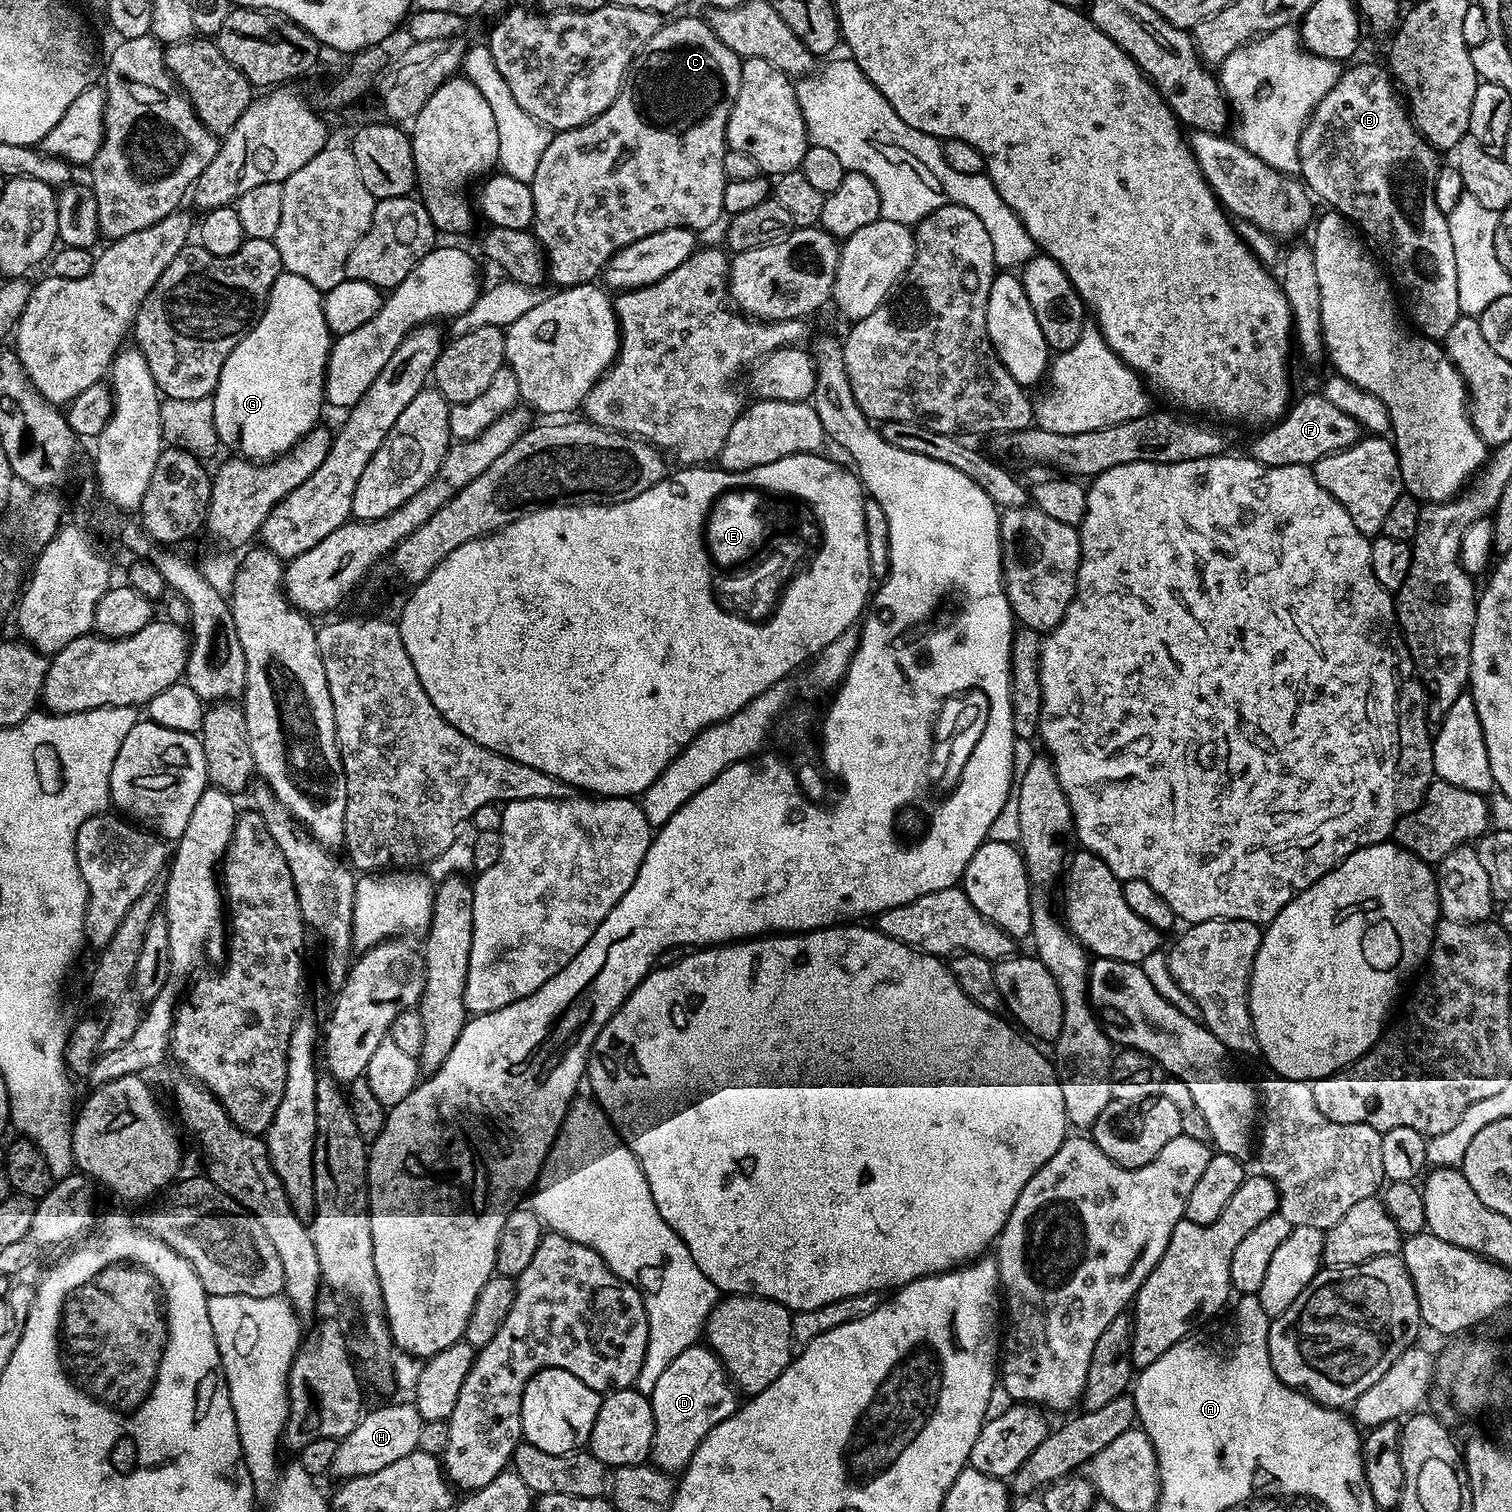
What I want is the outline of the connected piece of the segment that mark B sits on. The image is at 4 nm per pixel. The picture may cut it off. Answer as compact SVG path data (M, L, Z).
M1355 64L1351 65L1353 68L1349 72L1348 69L1341 71L1330 94L1326 94L1308 115L1298 142L1298 172L1313 197L1321 196L1329 209L1352 221L1373 245L1380 244L1383 263L1386 268L1388 263L1387 271L1394 277L1395 287L1404 291L1402 304L1411 327L1419 335L1440 342L1450 334L1454 322L1462 314L1458 302L1458 262L1454 262L1454 242L1450 242L1448 217L1436 205L1436 175L1442 160L1436 157L1439 156L1437 149L1416 131L1387 67Z

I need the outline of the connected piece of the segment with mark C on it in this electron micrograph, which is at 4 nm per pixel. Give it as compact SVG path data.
M684 16L681 20L672 20L661 23L658 34L654 34L654 38L650 38L650 42L646 42L646 46L642 46L639 54L632 59L632 65L628 68L628 73L624 75L624 82L618 90L618 98L614 98L612 103L606 111L598 114L590 122L586 122L577 128L571 128L565 132L556 132L553 135L550 146L546 146L546 154L542 154L541 160L538 161L538 170L534 173L532 179L532 193L534 194L534 222L531 226L531 231L534 233L540 245L544 247L544 257L548 260L548 280L551 283L556 283L560 288L573 288L576 284L585 283L586 276L584 276L584 244L612 244L611 246L623 246L630 242L638 242L638 238L646 238L646 234L658 234L658 230L670 230L671 228L690 228L693 230L701 230L700 228L712 228L719 222L720 216L725 215L724 203L722 202L722 194L728 185L726 174L722 170L722 158L726 151L726 126L730 118L730 110L734 106L734 102L738 98L738 90L740 89L740 79L742 78L742 70L740 65L742 63L741 57L734 54L734 50L730 50L730 46L726 46L726 42L722 42L722 38L718 38L718 34L714 34L714 30L710 30L707 19L696 16Z

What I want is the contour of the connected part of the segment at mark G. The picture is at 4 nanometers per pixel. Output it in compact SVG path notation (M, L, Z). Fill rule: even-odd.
M281 271L280 276L274 282L274 286L270 286L268 301L264 307L264 312L258 318L258 322L248 331L246 338L242 338L242 342L238 342L238 346L234 346L234 350L230 350L230 354L222 366L222 374L218 378L218 386L210 397L214 406L216 437L219 438L221 445L225 449L228 447L232 451L229 453L235 454L237 457L253 462L267 462L275 460L276 457L284 455L285 452L289 452L310 429L317 427L321 423L320 407L324 408L326 404L324 398L324 378L327 370L328 355L331 352L333 341L334 336L328 330L326 314L324 313L324 298L320 289L315 288L310 282L306 282L306 278L298 278L298 274Z

